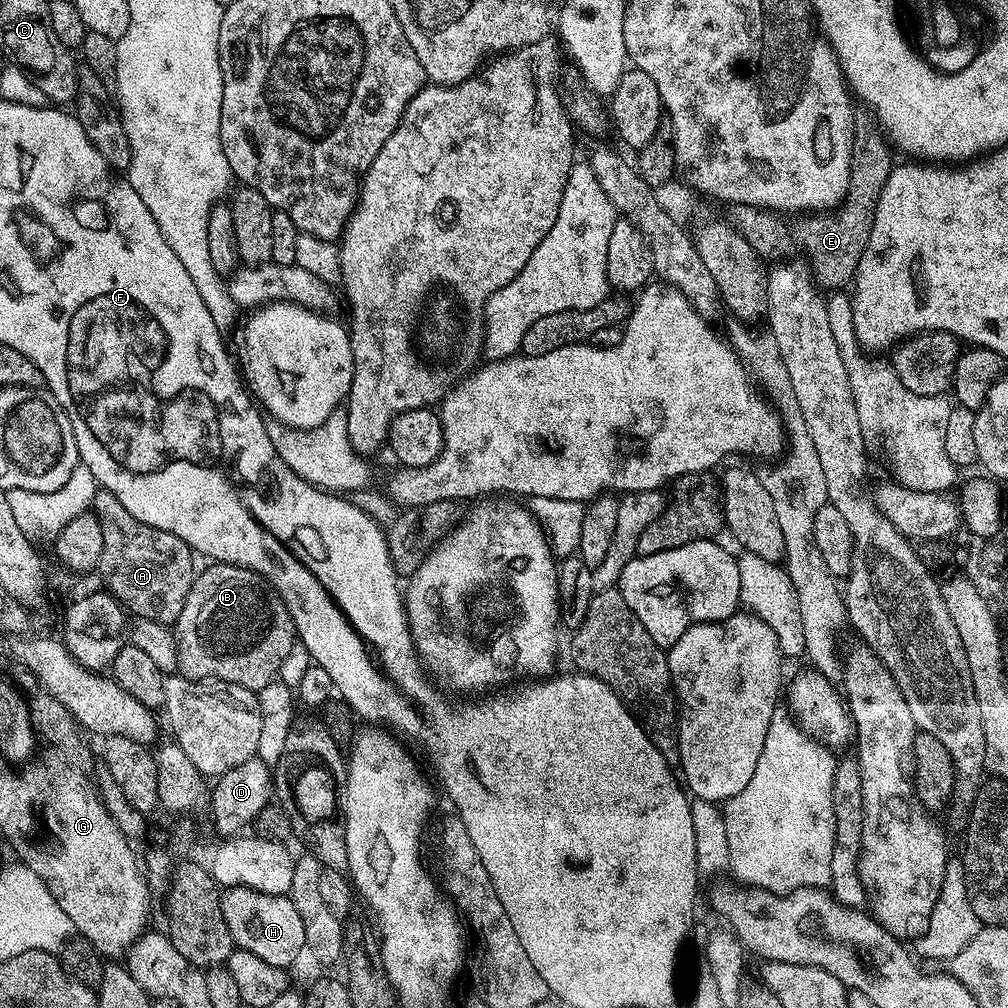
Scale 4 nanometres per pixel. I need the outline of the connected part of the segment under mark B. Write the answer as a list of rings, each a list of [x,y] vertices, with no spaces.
[[[215,562],[207,566],[209,568],[201,576],[199,573],[193,579],[186,606],[182,606],[182,614],[178,614],[174,625],[179,648],[179,671],[192,680],[221,680],[259,694],[279,677],[283,660],[297,647],[298,637],[290,610],[286,610],[284,599],[275,588],[249,568]]]

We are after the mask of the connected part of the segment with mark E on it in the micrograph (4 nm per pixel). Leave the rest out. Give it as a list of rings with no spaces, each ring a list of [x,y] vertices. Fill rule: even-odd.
[[[857,115],[854,120],[850,186],[839,206],[831,210],[812,210],[807,214],[789,214],[749,204],[733,204],[730,208],[732,227],[754,242],[760,257],[769,258],[768,256],[774,255],[775,252],[782,251],[784,244],[788,248],[801,248],[808,255],[807,263],[819,287],[824,290],[838,290],[855,281],[858,262],[866,250],[866,242],[870,242],[876,203],[894,167],[894,148],[889,137],[880,120],[868,116]]]

